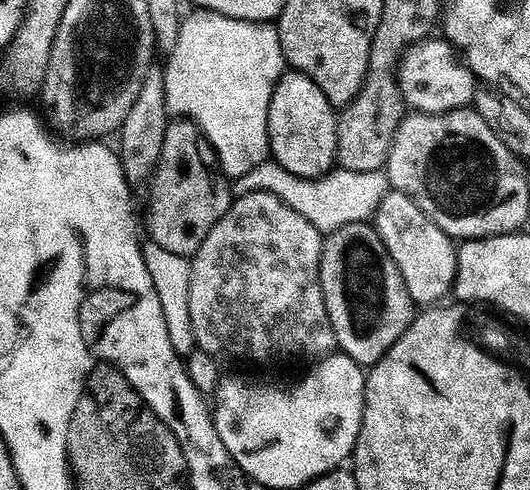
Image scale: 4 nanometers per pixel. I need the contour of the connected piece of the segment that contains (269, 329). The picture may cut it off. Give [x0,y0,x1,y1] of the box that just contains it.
[190,192,337,362]

